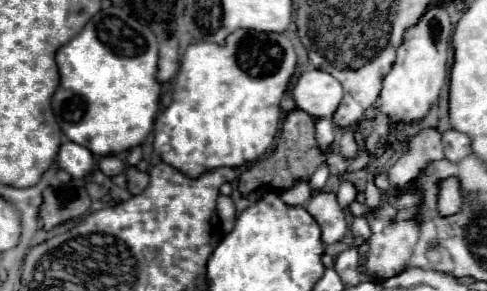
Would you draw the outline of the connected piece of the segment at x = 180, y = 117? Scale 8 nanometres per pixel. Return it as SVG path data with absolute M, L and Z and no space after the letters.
M238 29L224 47L206 41L190 45L174 79L172 103L156 119L154 151L190 179L218 167L256 161L276 137L280 101L294 69L296 53L284 33Z

